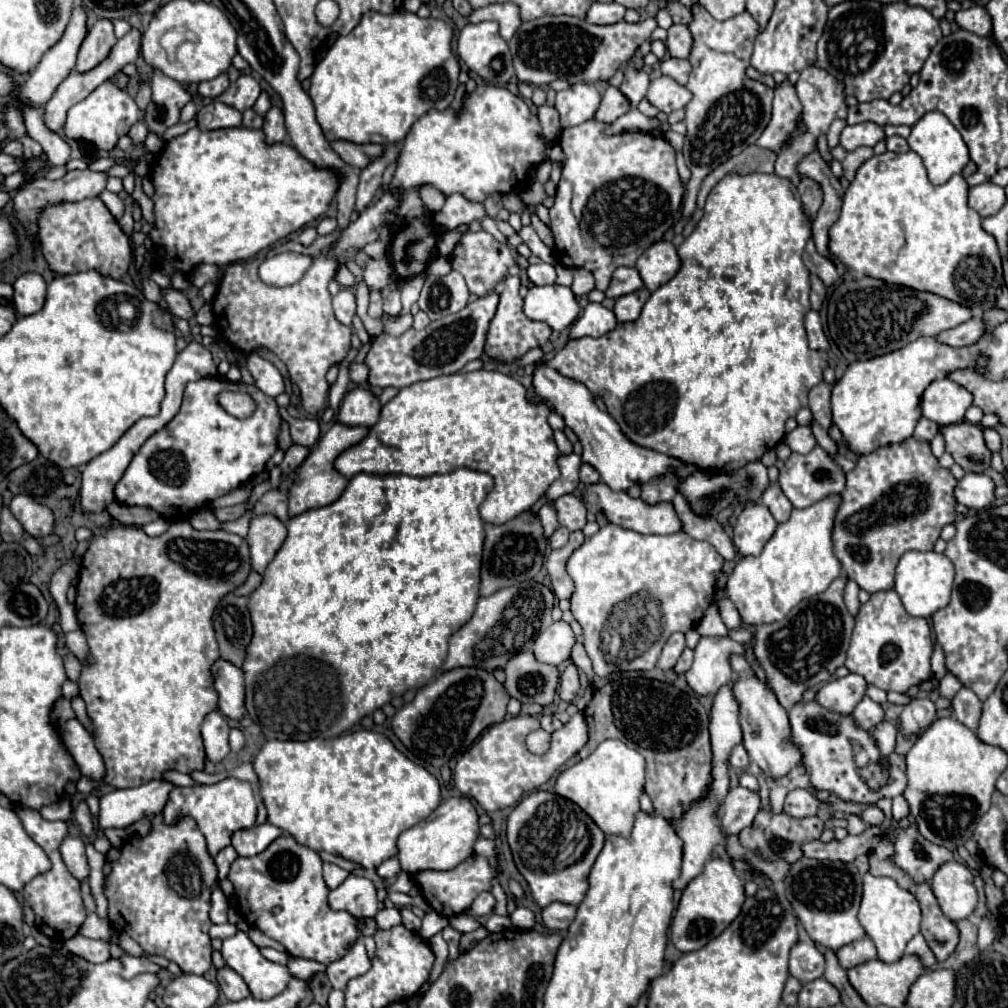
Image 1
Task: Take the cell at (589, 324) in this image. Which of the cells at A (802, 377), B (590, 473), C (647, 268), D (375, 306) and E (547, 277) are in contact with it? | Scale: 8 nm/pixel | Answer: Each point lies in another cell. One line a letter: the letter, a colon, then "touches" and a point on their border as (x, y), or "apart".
A: touches (594, 336)
B: apart
C: apart
D: apart
E: apart

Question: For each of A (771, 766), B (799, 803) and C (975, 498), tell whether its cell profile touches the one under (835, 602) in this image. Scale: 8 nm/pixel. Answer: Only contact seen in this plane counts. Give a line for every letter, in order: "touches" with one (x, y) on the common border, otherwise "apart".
A: touches (775, 696)
B: apart
C: apart

